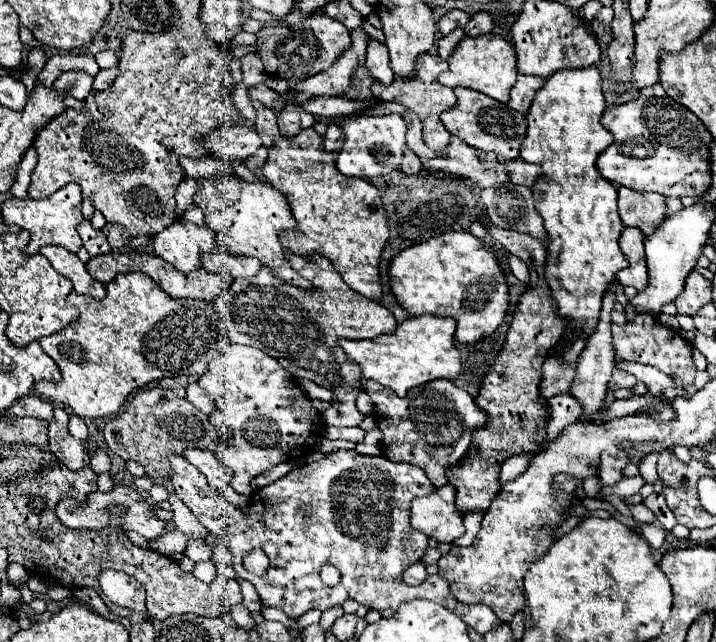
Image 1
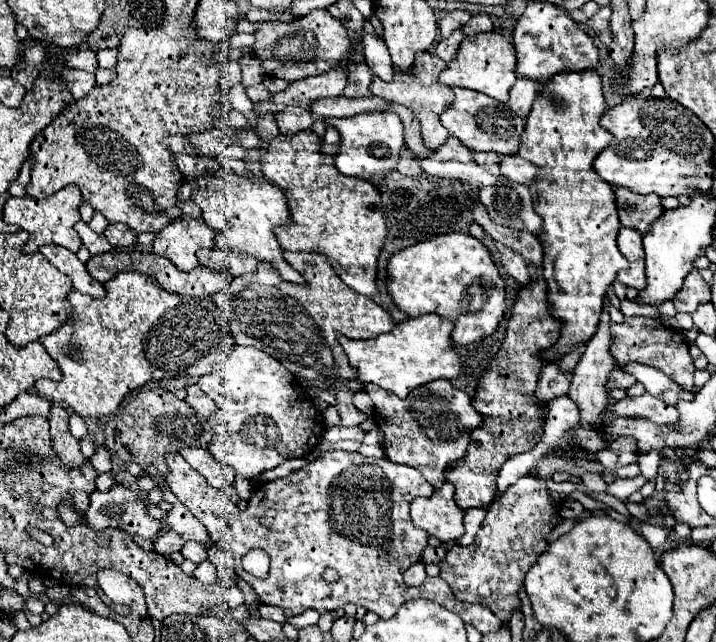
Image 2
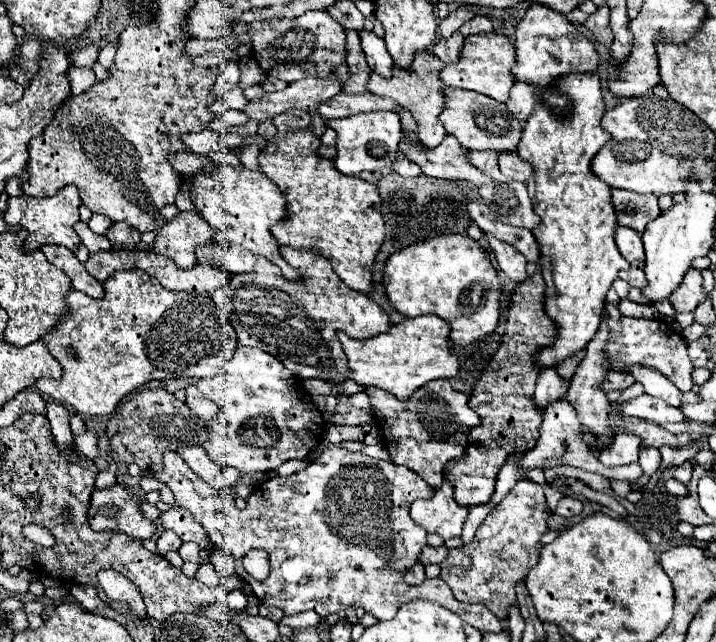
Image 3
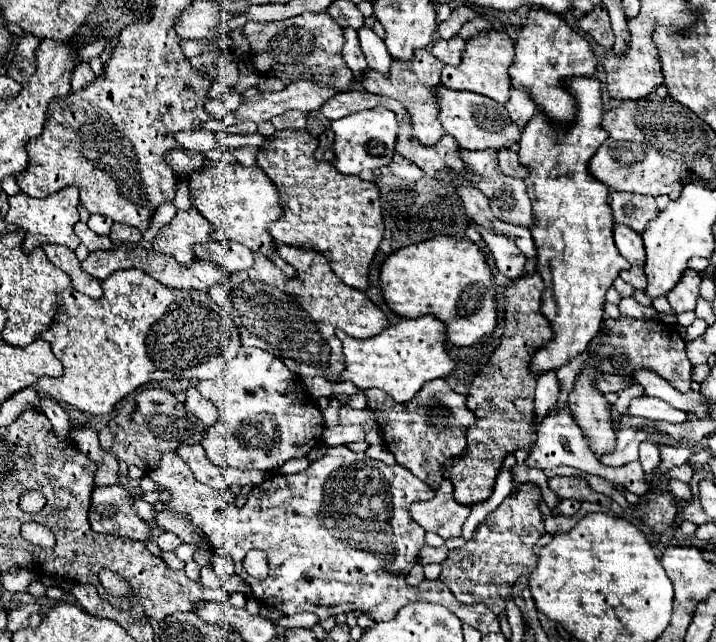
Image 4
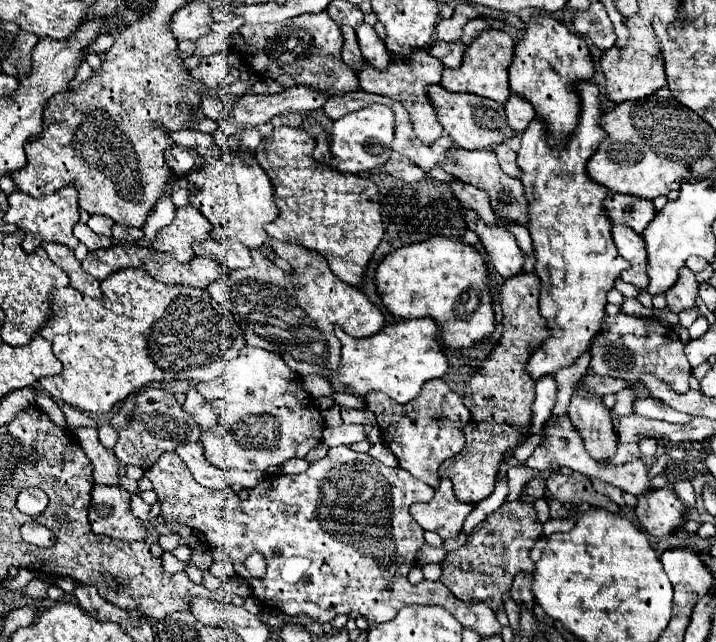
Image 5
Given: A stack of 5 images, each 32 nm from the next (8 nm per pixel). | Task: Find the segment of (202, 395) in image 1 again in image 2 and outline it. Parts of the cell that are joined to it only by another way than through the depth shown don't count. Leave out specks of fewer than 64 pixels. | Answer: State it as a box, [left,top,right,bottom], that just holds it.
[186,384,216,418]

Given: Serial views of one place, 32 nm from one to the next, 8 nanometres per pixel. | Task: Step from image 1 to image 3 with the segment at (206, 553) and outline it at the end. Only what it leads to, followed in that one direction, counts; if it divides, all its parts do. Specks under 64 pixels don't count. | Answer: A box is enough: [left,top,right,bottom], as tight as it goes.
[176,542,200,562]

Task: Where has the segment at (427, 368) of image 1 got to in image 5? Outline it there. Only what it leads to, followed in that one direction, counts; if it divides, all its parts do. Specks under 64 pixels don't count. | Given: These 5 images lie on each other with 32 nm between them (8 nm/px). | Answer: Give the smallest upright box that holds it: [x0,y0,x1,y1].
[328,318,448,404]

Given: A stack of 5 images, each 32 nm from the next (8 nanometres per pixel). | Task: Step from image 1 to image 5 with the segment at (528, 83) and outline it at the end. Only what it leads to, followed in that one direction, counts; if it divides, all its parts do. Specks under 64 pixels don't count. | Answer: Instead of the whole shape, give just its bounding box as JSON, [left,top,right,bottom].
[504,96,534,134]

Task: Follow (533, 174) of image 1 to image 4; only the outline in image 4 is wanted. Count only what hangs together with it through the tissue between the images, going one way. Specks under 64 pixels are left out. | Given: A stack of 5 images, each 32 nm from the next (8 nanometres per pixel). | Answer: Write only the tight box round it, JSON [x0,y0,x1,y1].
[498,148,528,178]

